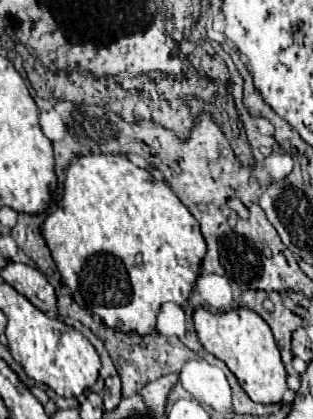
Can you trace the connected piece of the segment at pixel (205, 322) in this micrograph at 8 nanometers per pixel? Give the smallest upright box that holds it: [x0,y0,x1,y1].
[193,307,287,403]

